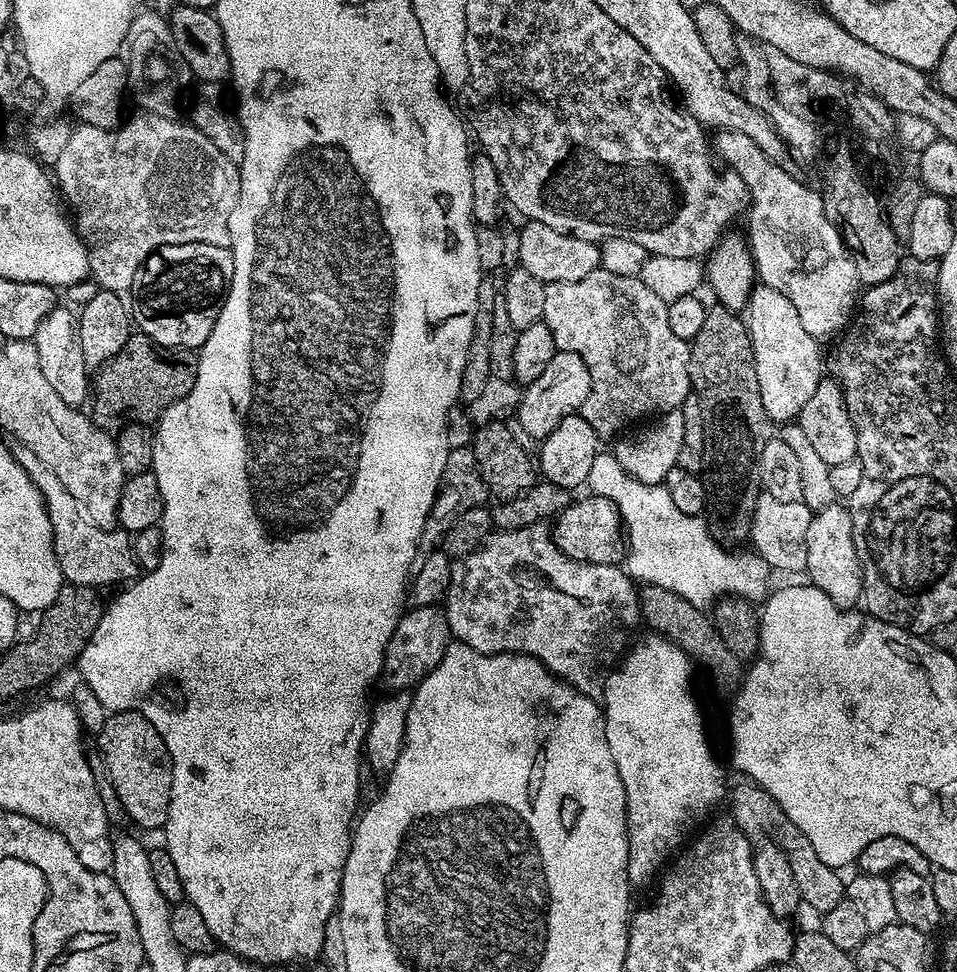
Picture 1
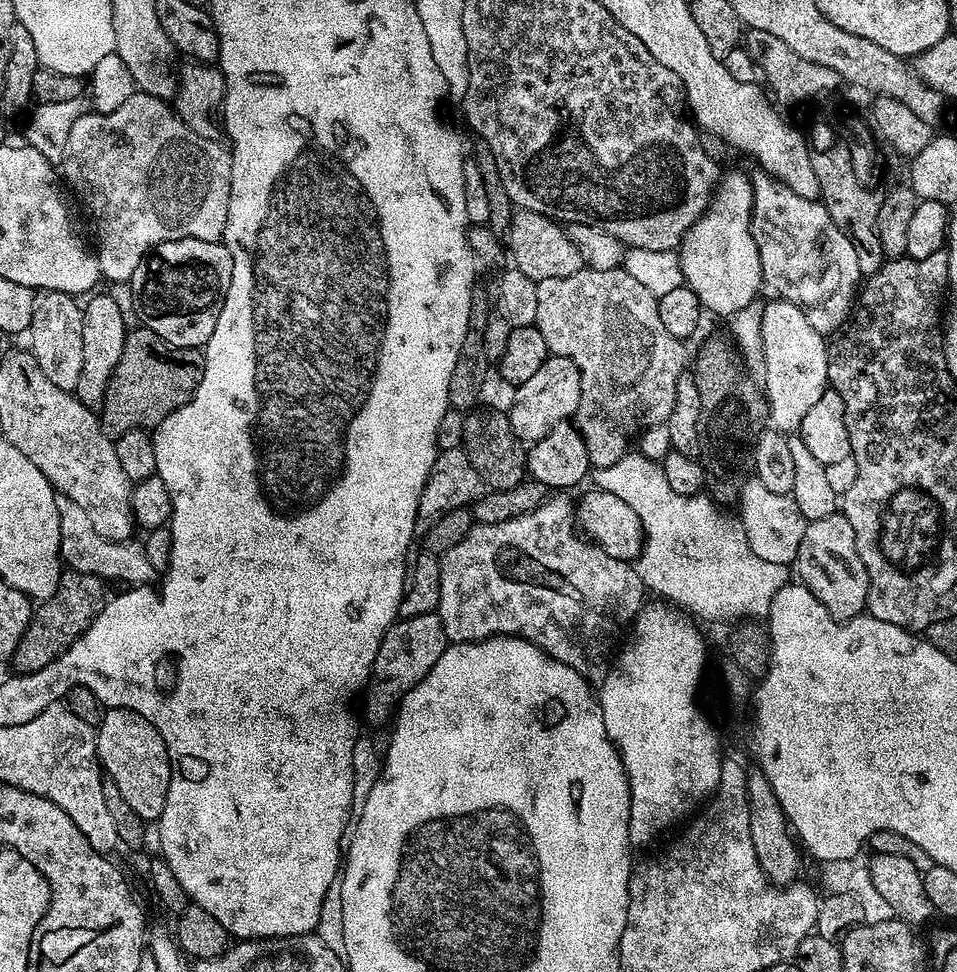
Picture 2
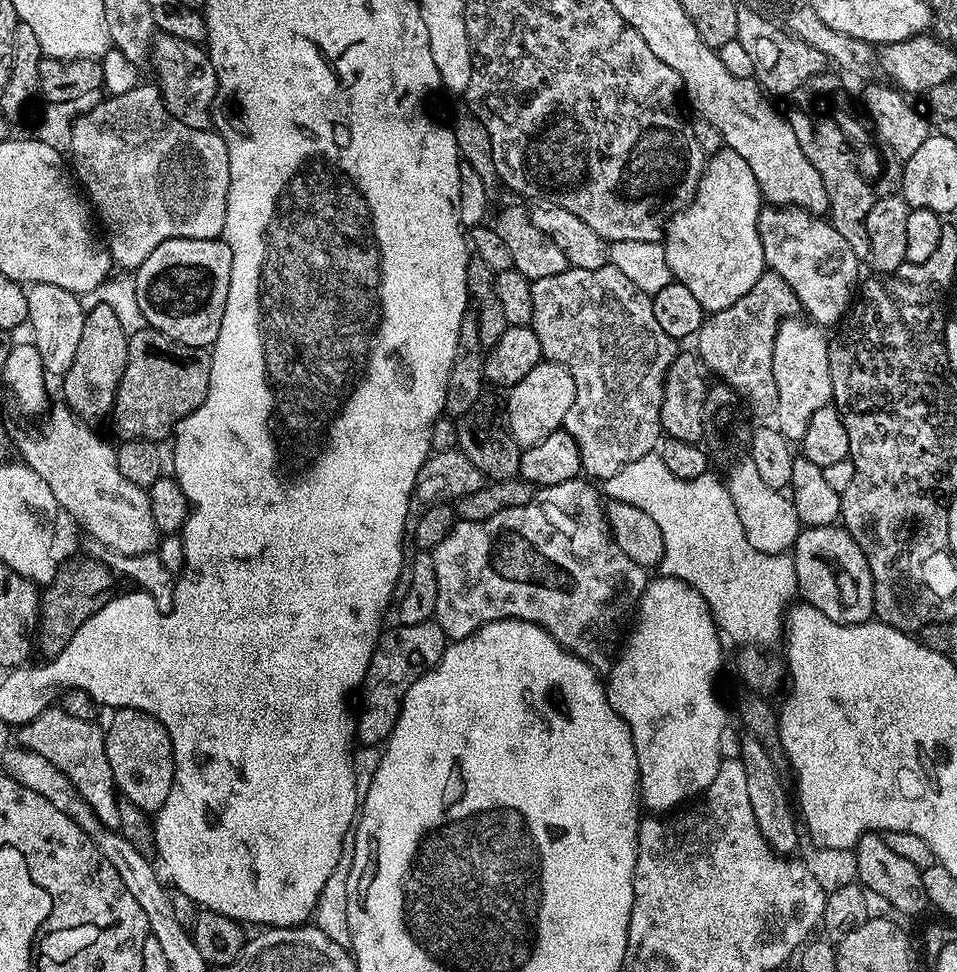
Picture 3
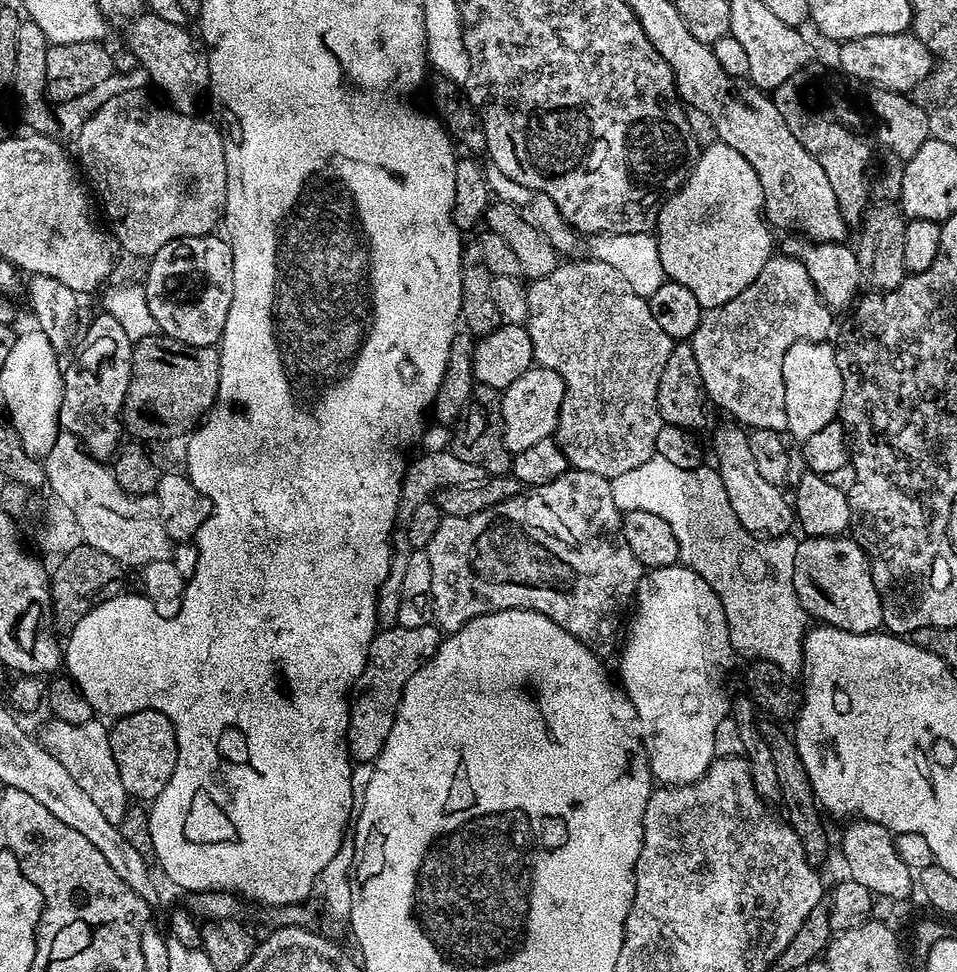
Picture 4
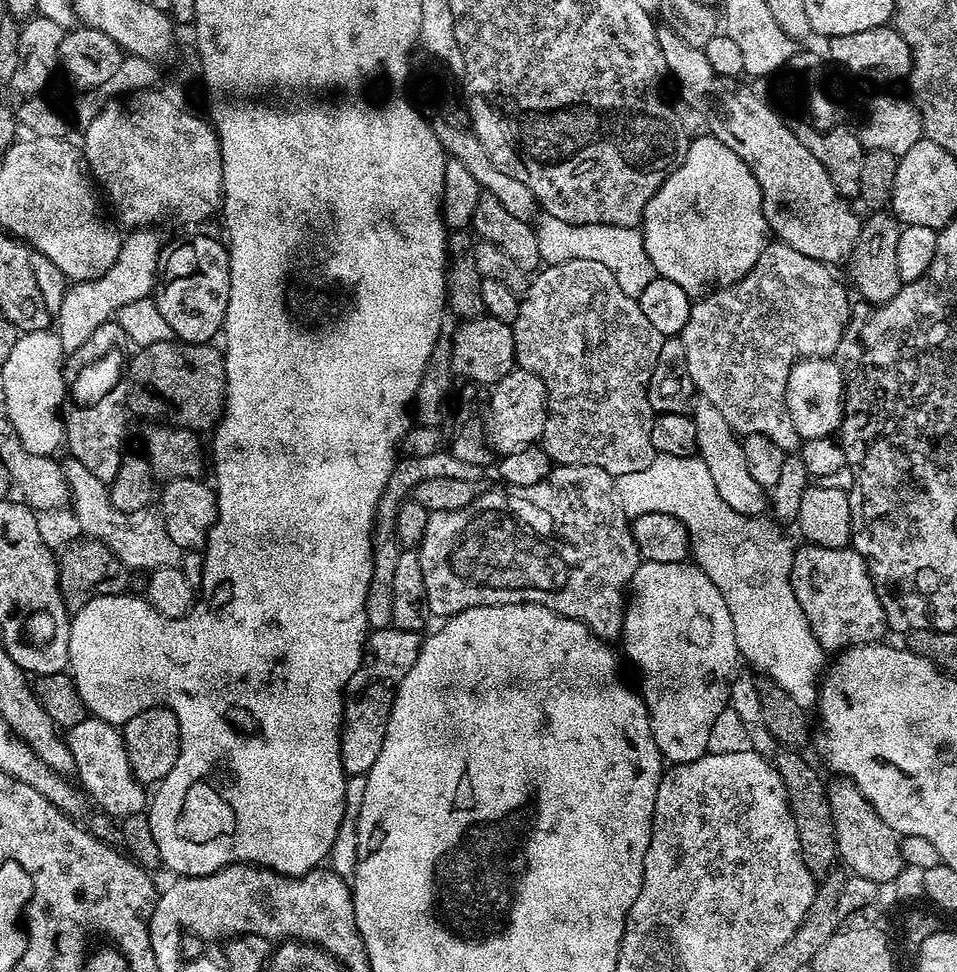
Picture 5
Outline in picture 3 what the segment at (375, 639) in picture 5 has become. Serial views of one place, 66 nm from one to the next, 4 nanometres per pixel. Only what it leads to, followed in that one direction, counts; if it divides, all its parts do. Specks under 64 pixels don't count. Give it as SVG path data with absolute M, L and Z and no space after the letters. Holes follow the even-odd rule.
M432 620L417 624L400 624L389 627L376 641L376 649L370 658L370 666L364 675L364 683L358 689L360 712L355 713L355 739L364 744L383 745L398 722L406 690L442 658L446 647L444 631ZM389 631L389 632L388 632Z

